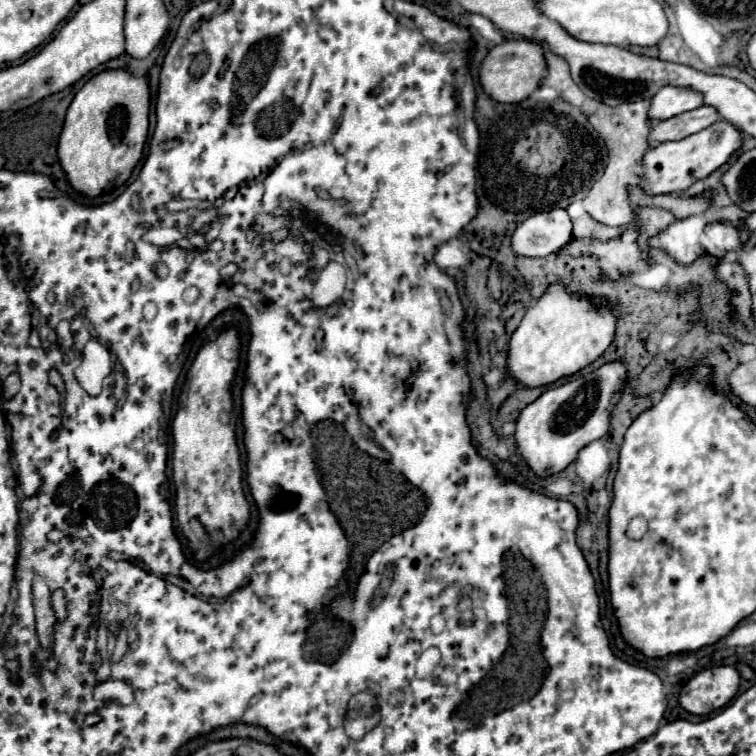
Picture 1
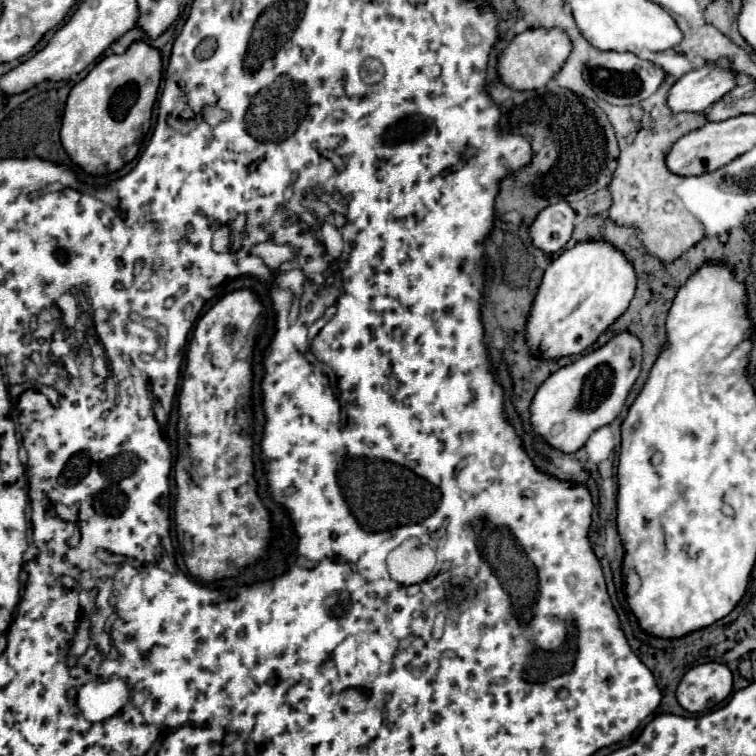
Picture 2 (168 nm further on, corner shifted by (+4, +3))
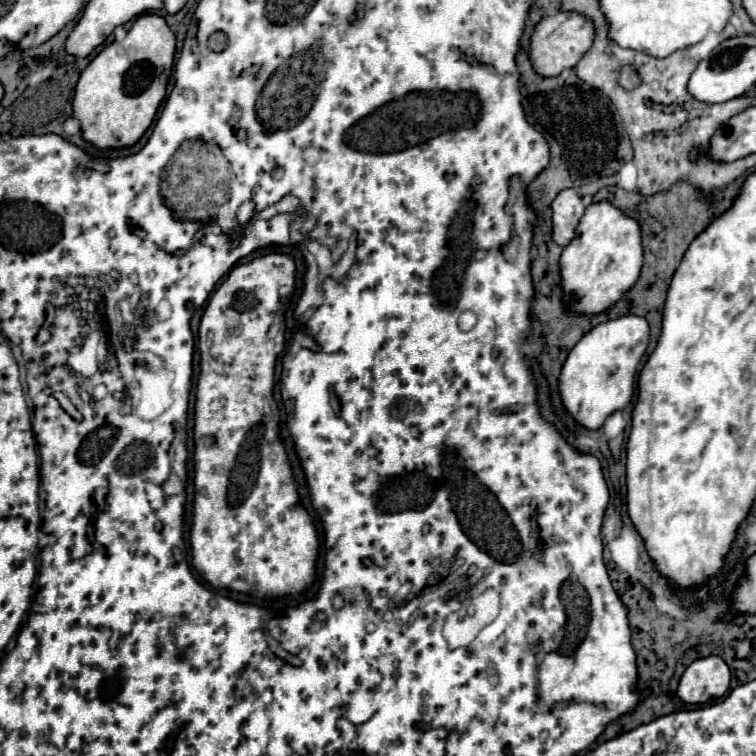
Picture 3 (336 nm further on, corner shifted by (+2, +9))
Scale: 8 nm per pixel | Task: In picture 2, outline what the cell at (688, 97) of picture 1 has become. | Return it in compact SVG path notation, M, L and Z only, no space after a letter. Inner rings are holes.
M720 58L682 76L668 94L668 106L674 112L704 112L736 86L732 62Z

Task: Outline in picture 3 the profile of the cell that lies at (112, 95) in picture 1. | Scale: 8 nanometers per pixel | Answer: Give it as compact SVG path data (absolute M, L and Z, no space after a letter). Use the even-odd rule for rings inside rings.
M140 16L126 38L108 44L80 74L72 100L74 118L80 122L82 138L100 150L134 146L150 128L160 102L166 96L174 64L176 36L160 16Z

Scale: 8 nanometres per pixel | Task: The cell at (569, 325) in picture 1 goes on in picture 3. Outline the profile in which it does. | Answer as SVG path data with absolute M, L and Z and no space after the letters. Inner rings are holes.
M610 202L590 204L582 216L578 234L562 248L560 256L560 282L562 290L570 294L570 306L578 314L586 314L586 318L610 310L636 284L640 268L642 240L638 222L624 216Z

